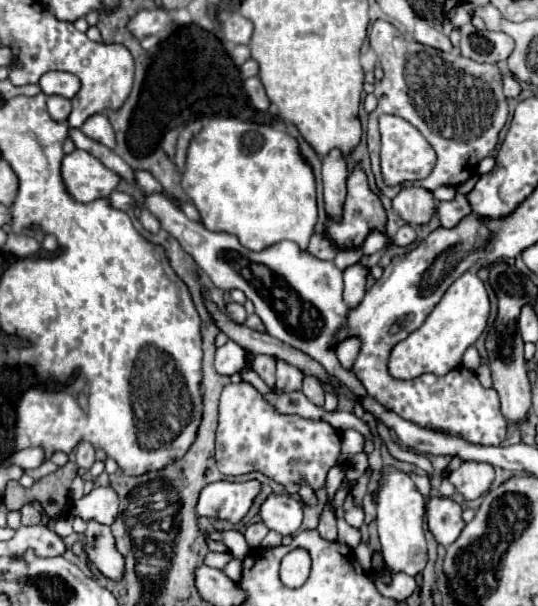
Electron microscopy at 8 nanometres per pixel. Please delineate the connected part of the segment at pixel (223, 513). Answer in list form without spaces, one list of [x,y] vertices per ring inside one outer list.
[[[255,479],[239,481],[239,483],[237,481],[211,483],[201,491],[197,503],[197,515],[239,523],[247,515],[259,491],[261,491],[261,483]]]

